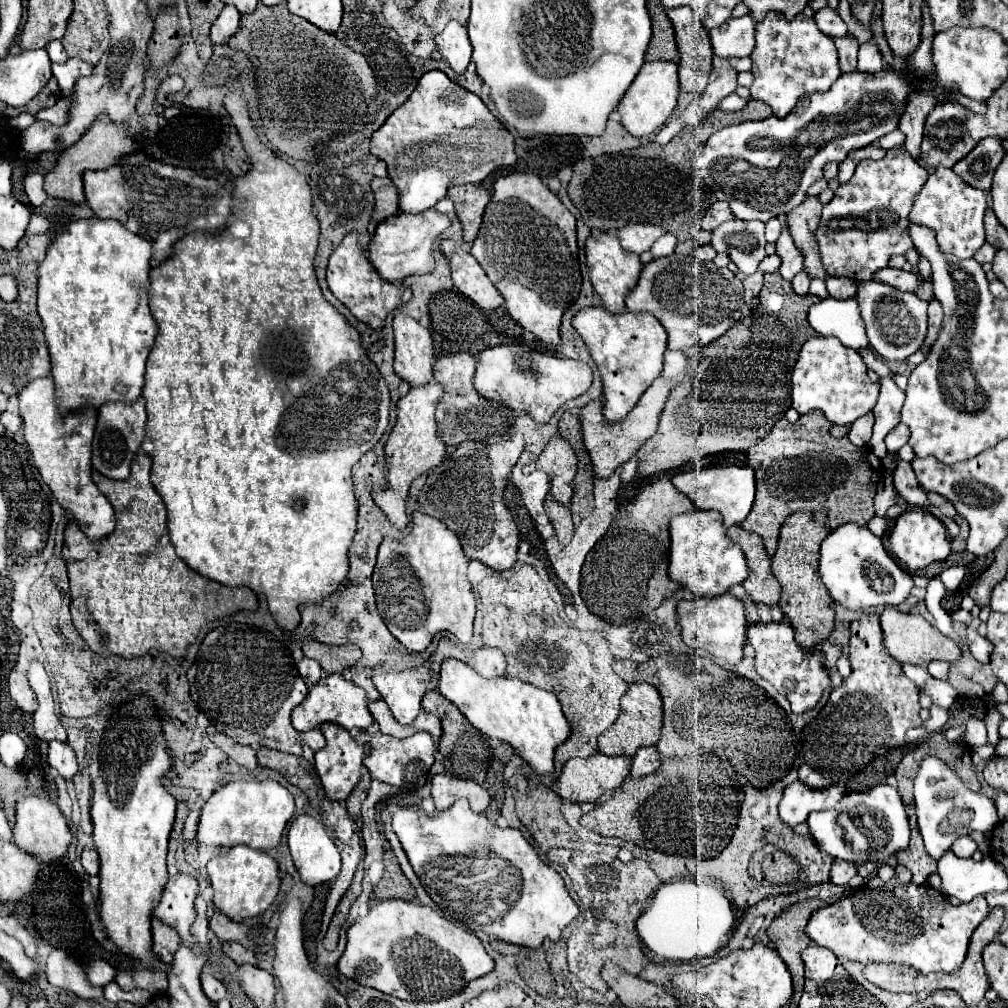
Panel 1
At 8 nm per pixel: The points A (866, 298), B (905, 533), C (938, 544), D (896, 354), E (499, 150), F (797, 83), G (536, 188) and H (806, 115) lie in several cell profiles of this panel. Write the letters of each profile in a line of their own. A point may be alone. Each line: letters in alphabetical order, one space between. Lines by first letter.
A D
B C
E
F
G
H

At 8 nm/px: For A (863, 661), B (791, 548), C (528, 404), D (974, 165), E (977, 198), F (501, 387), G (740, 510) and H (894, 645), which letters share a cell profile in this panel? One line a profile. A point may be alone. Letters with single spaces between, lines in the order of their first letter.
A
B
C F
D
E
G
H

